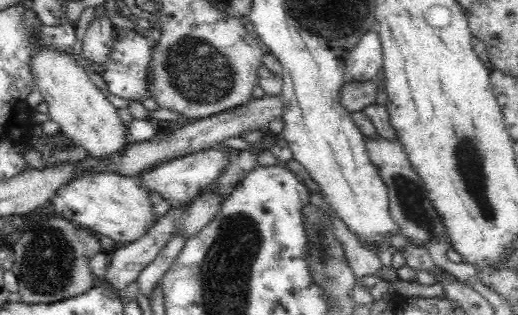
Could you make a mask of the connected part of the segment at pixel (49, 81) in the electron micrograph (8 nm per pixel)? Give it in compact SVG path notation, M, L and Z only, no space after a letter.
M37 49L30 56L30 71L35 89L49 105L50 119L59 124L60 131L75 146L83 147L91 157L104 159L131 143L125 136L125 126L117 115L117 109L91 82L87 66L79 65L71 51Z

